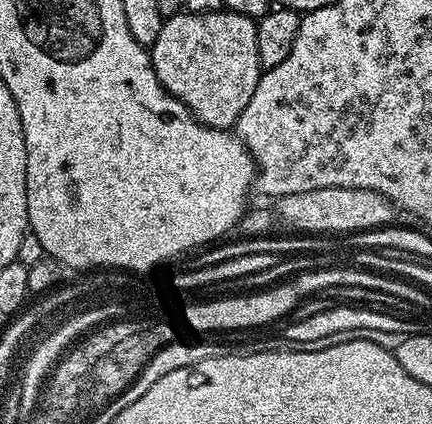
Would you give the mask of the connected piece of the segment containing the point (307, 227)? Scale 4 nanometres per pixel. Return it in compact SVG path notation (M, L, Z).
M320 187L316 191L300 191L277 198L276 217L279 222L291 225L302 235L323 235L322 233L353 233L389 226L395 219L396 206L387 197L367 189L348 187Z

